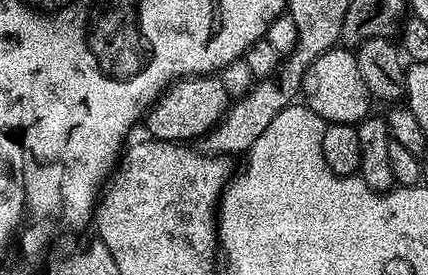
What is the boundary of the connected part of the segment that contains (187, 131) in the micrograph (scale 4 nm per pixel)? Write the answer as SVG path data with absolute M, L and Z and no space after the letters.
M191 76L179 80L163 93L162 97L150 107L144 118L149 137L159 138L165 142L181 142L201 139L217 127L222 121L232 99L225 91L221 77Z

